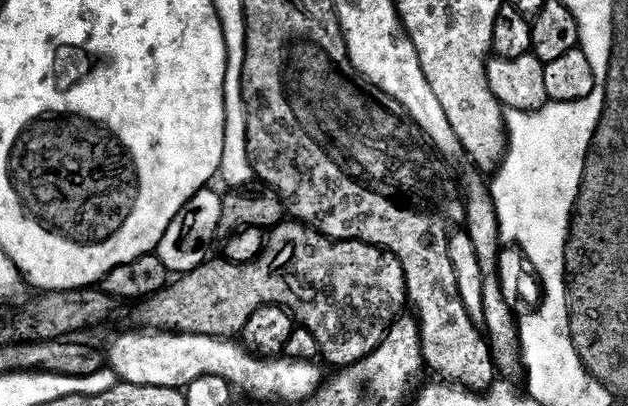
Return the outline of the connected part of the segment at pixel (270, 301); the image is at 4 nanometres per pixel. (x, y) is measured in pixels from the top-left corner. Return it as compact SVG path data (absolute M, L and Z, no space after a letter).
M284 220L270 231L263 253L255 261L220 261L204 262L193 272L176 277L166 289L144 301L140 305L144 306L139 310L138 325L231 340L244 333L253 314L262 306L284 307L300 327L308 329L316 337L323 362L348 368L369 357L383 343L389 328L409 306L403 265L390 250L370 246L368 242L337 242L294 220Z

